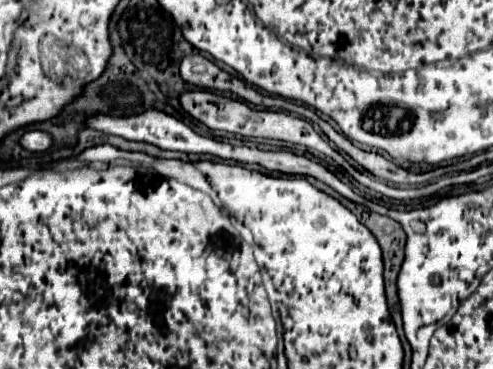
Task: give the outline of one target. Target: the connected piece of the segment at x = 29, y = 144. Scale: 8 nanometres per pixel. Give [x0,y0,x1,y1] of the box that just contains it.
[19,130,51,152]

